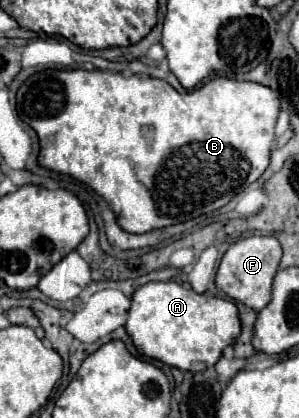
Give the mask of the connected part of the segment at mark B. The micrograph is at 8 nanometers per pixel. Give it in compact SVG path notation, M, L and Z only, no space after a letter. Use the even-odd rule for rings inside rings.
M46 69L40 71L32 77L28 77L22 87L16 93L16 109L20 119L30 125L40 141L40 153L38 153L38 165L56 173L64 173L70 175L82 183L86 183L88 187L92 187L100 197L106 199L106 203L110 205L110 209L116 215L118 225L128 231L128 233L148 233L154 229L162 229L162 227L170 227L176 223L184 223L190 219L196 219L200 215L212 213L220 207L224 207L236 193L240 193L246 185L254 183L264 169L270 163L270 151L274 145L274 125L280 113L280 101L276 91L272 91L270 87L258 85L258 83L250 83L250 81L236 81L236 79L226 79L226 77L214 77L208 83L204 83L200 89L188 91L188 93L178 93L174 87L170 87L166 81L162 79L140 79L138 75L130 75L130 77L122 77L120 73L110 73L110 71L84 71L84 69L62 69L62 71L54 71L54 69Z

